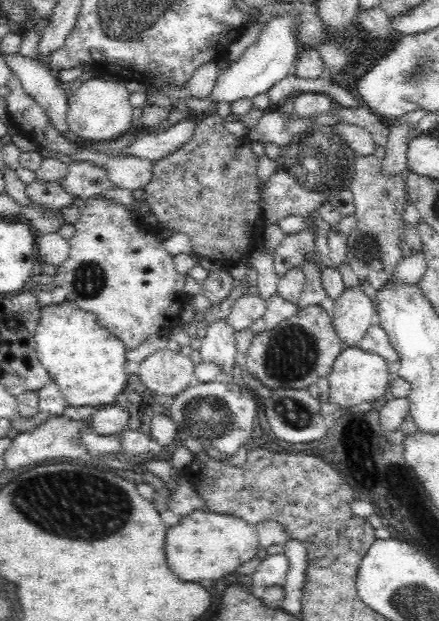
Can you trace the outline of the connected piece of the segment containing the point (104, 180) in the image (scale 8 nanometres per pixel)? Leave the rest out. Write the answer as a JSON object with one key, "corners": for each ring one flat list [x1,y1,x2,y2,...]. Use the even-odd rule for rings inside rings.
{"corners":[[84,160,66,163,64,177,56,179,56,182,66,193,77,195,83,200,98,196,103,191,118,188,111,182,108,172,103,167]]}

